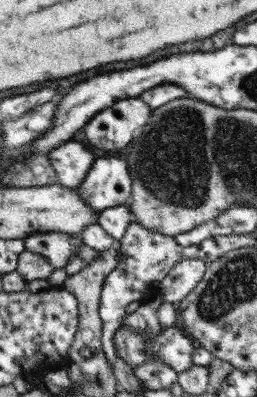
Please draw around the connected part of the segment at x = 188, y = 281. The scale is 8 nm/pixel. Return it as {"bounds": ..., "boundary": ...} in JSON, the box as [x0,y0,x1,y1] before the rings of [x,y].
{"bounds":[157,259,205,304],"boundary":[[[183,259],[175,263],[158,284],[157,294],[166,303],[176,304],[183,300],[200,281],[205,270],[201,259]]]}

